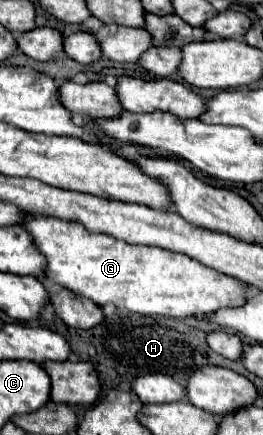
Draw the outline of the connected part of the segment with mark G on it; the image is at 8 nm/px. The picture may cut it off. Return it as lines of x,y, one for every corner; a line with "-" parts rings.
28,215
24,227
48,259
48,279
96,305
114,303
140,315
198,317
214,313
220,307
238,307
246,299
242,281
204,267
188,255
160,247
130,245
104,233
90,233
80,221

